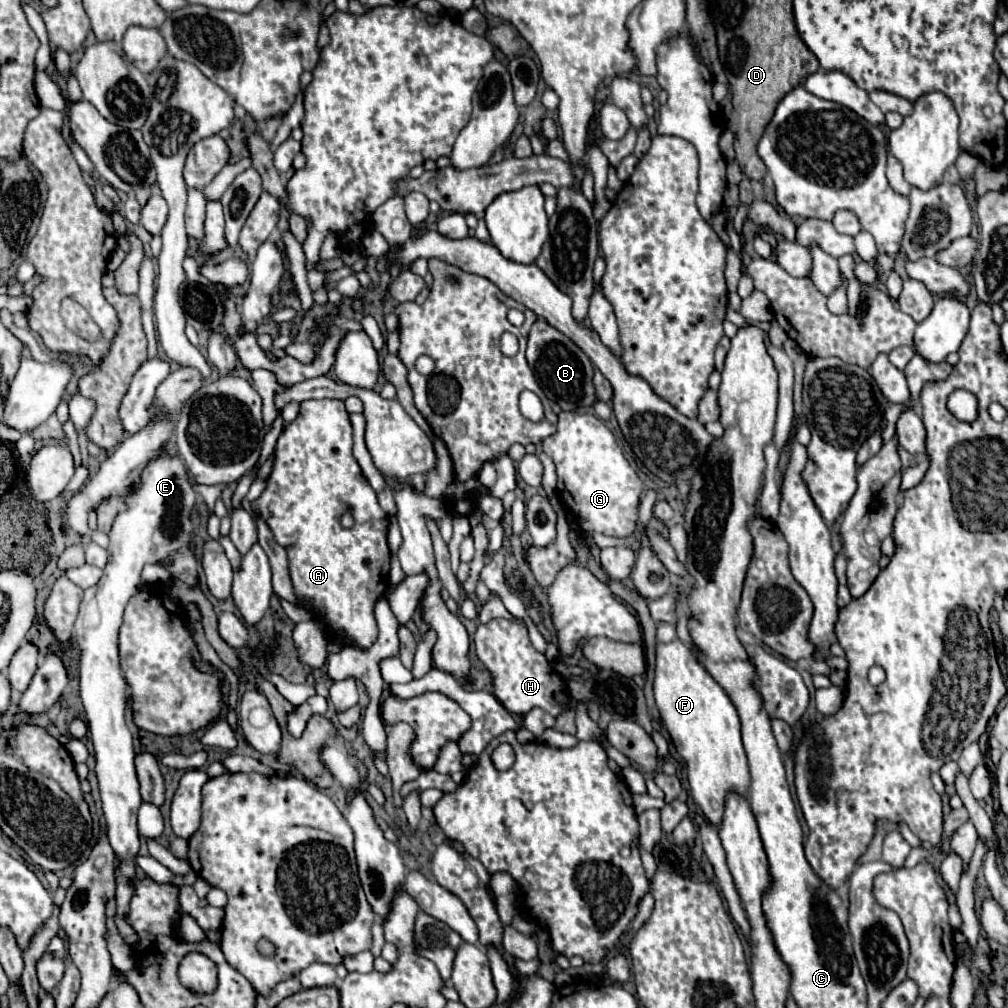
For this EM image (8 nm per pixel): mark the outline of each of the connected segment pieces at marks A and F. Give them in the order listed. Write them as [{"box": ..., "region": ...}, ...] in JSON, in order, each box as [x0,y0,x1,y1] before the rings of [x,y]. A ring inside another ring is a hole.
[{"box":[252,400,390,648],"region":[[[306,400],[300,404],[300,412],[298,418],[280,434],[276,450],[274,450],[274,468],[272,474],[268,478],[268,486],[262,492],[262,496],[258,500],[252,502],[252,508],[266,520],[266,524],[272,528],[274,538],[278,544],[286,546],[288,550],[288,568],[290,568],[290,578],[292,578],[292,586],[294,586],[294,594],[302,600],[306,600],[310,604],[310,612],[312,614],[320,614],[324,628],[330,634],[330,640],[336,640],[338,644],[346,644],[346,640],[352,640],[356,646],[360,648],[370,648],[376,642],[378,636],[378,628],[376,628],[376,618],[374,618],[374,604],[386,594],[386,588],[390,584],[390,548],[388,548],[388,514],[380,508],[378,500],[376,500],[376,492],[372,490],[372,486],[368,484],[366,476],[362,474],[362,468],[358,466],[356,458],[352,456],[352,424],[350,424],[350,414],[344,406],[344,400]],[[346,508],[352,508],[352,516],[354,516],[354,526],[352,528],[342,528],[340,518],[346,512]]]},{"box":[654,642,750,824],"region":[[[682,642],[656,644],[656,678],[654,698],[676,752],[684,758],[688,768],[690,792],[696,806],[712,824],[720,824],[724,802],[730,790],[746,794],[750,786],[748,760],[740,736],[740,718],[736,706],[724,688],[708,674],[696,660],[694,652]]]}]

